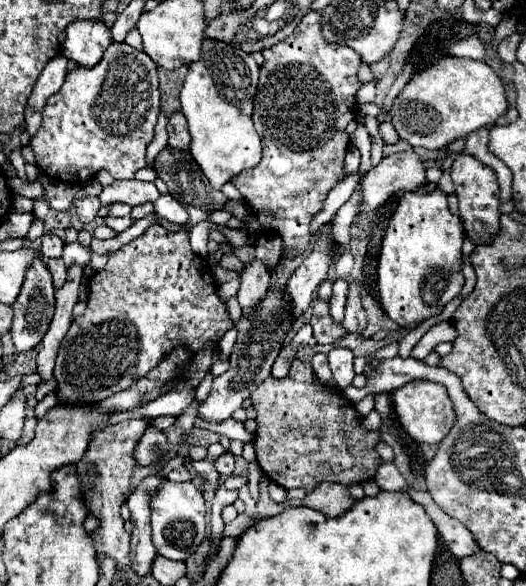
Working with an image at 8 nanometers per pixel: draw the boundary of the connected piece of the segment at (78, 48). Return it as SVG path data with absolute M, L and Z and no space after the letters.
M77 20L77 22L71 22L67 28L65 28L65 42L63 42L63 54L71 60L75 60L77 64L81 66L95 66L105 48L111 44L111 34L109 34L109 28L105 26L103 20Z

